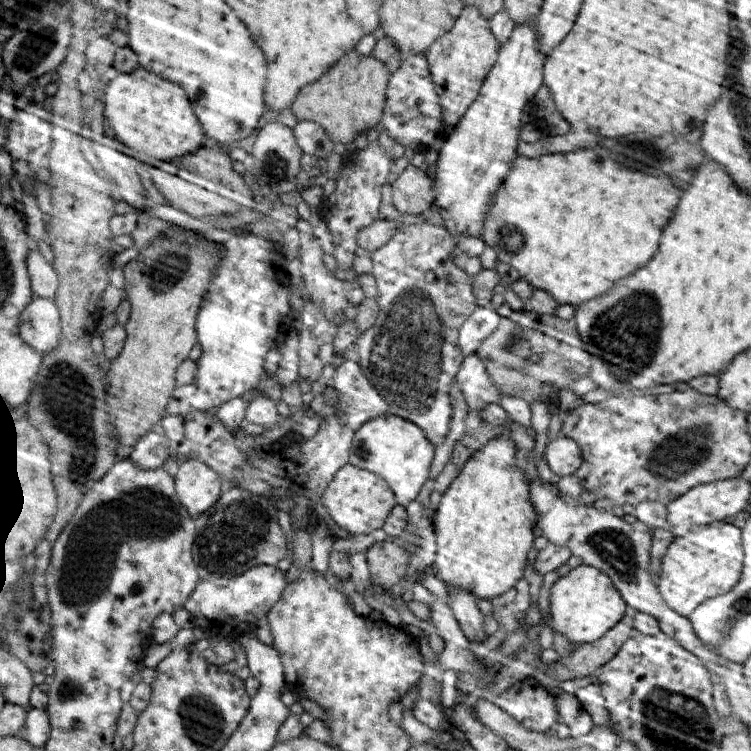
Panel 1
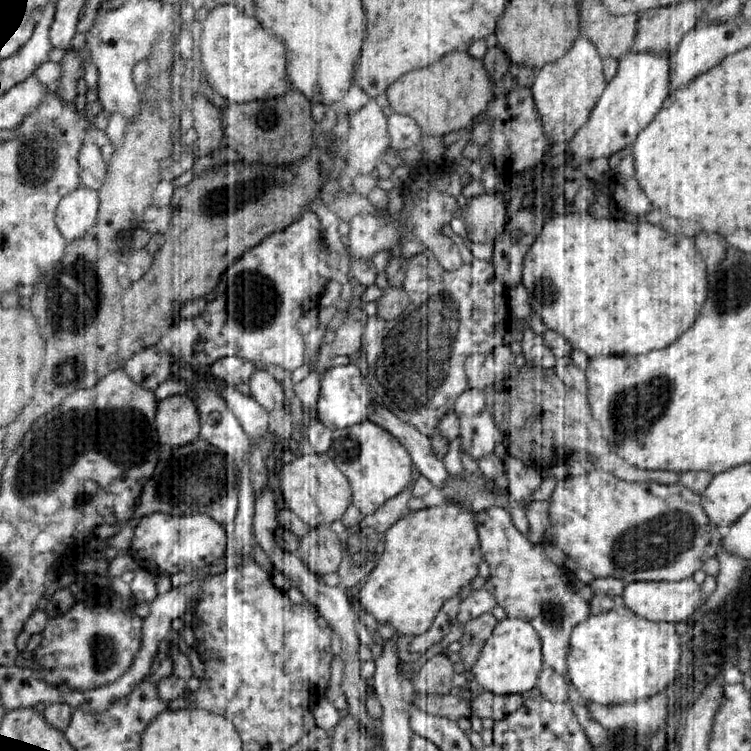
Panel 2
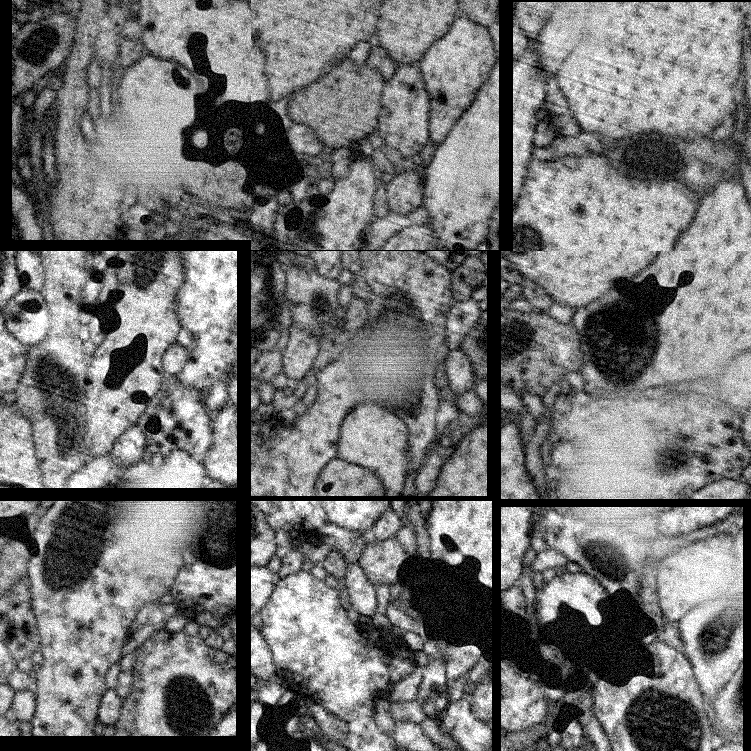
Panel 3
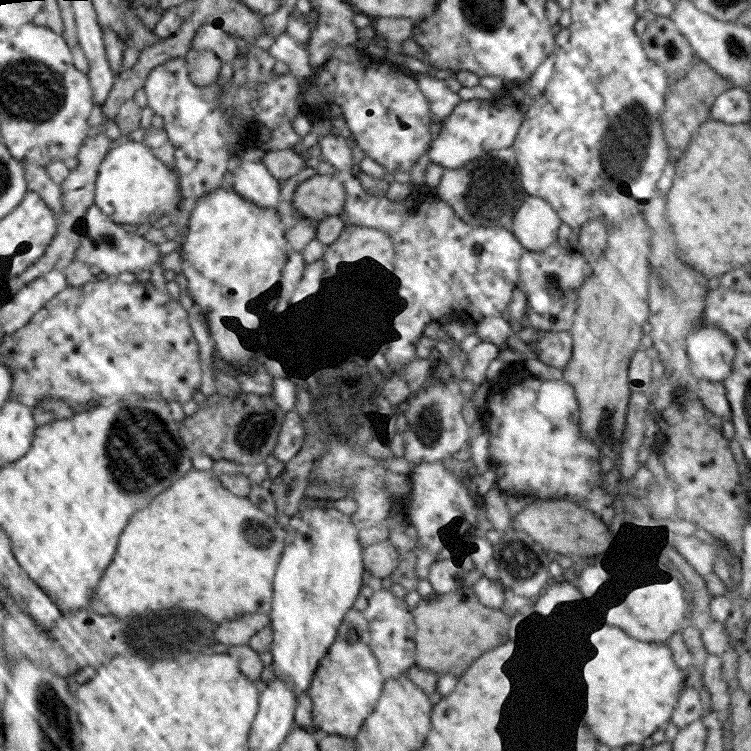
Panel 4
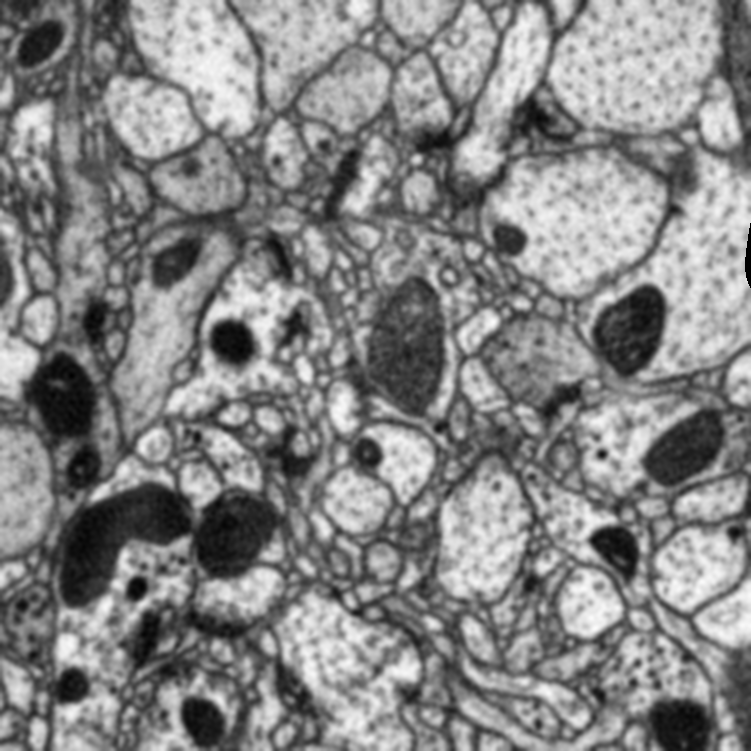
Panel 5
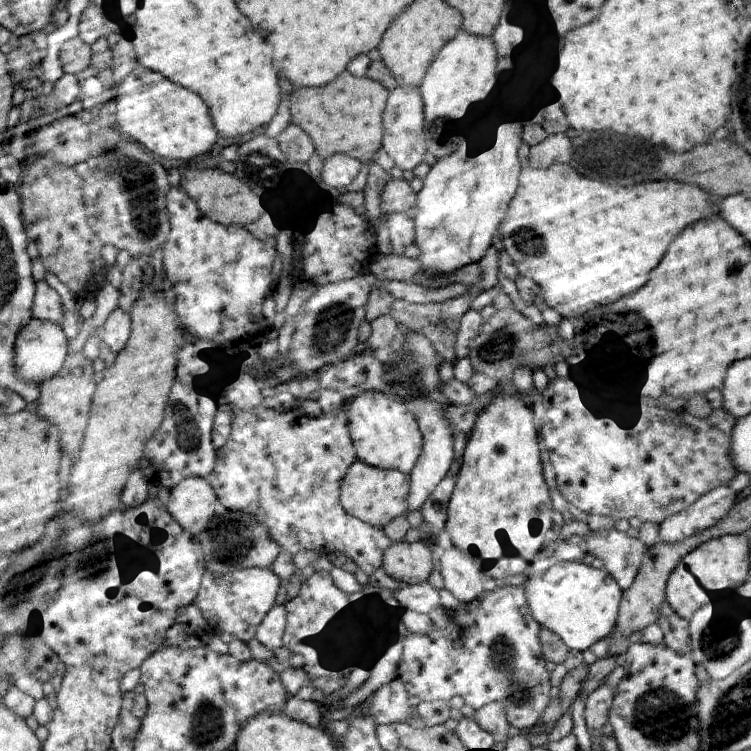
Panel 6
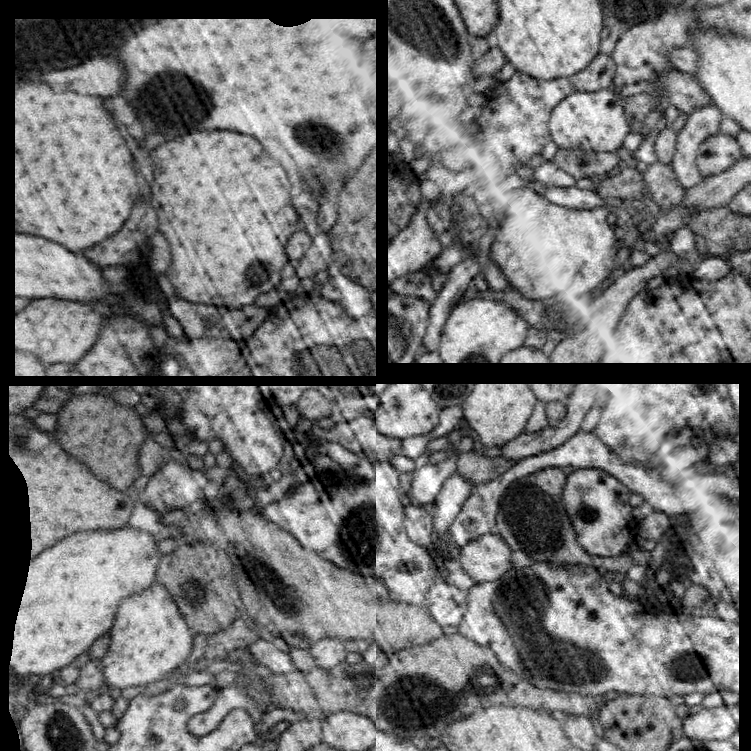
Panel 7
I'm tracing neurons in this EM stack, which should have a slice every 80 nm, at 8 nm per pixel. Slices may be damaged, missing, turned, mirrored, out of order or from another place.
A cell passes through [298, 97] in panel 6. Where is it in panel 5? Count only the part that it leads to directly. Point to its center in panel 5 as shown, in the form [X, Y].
[353, 94]

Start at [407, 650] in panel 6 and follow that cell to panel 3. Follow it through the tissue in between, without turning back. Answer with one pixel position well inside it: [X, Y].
[522, 704]

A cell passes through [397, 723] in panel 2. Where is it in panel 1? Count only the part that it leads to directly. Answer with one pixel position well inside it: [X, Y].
[465, 606]

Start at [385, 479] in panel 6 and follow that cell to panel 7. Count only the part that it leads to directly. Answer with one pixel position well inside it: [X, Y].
[499, 406]

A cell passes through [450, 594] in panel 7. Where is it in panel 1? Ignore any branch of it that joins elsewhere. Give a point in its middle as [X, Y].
[150, 453]

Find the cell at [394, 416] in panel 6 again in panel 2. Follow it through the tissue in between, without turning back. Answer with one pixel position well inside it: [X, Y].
[377, 465]

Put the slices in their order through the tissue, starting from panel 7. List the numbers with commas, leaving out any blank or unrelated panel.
7, 2, 5, 1, 3, 4, 6

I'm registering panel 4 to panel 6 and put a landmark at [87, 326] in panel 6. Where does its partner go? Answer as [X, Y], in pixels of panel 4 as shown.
[668, 374]

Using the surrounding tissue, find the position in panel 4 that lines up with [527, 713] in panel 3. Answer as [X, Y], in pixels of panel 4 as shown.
[161, 77]

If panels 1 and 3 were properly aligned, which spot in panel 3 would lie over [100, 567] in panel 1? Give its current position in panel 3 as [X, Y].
[85, 552]

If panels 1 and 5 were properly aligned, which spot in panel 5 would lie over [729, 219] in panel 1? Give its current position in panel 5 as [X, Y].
[729, 219]

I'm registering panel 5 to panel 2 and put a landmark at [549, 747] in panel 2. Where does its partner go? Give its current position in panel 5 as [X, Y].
[657, 673]

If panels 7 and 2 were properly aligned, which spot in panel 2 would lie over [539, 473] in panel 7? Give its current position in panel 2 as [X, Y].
[237, 501]

